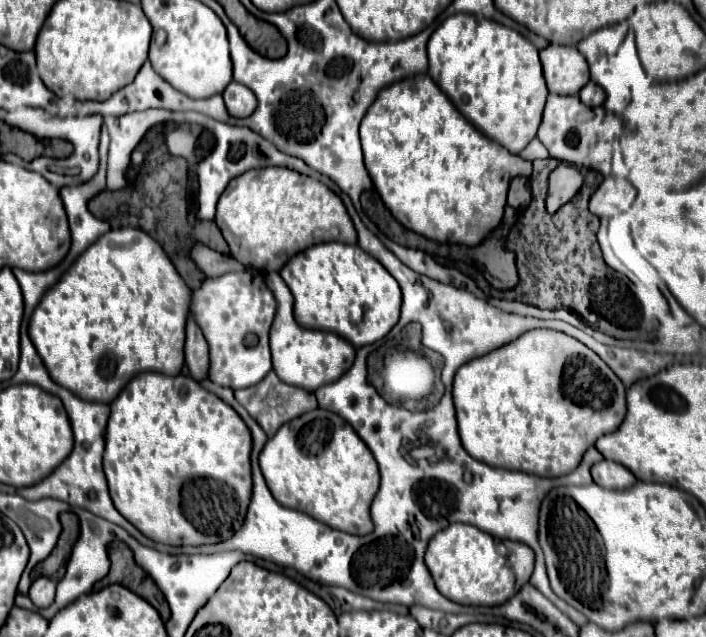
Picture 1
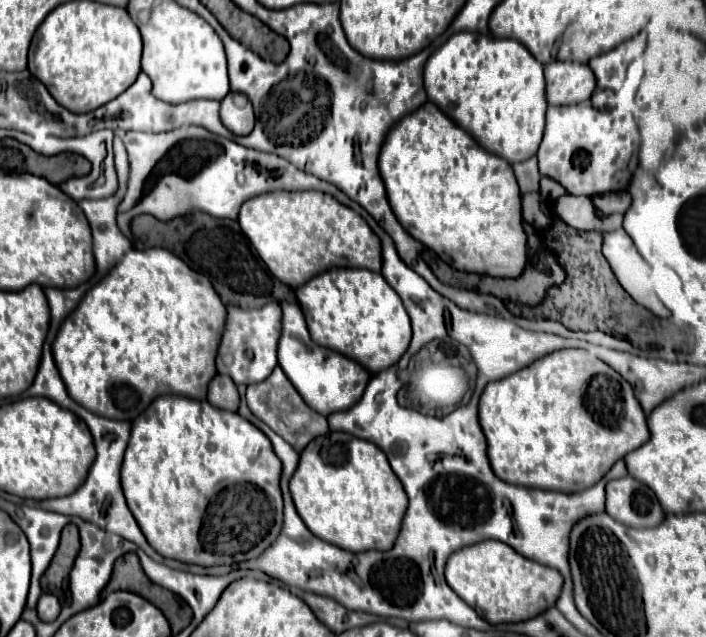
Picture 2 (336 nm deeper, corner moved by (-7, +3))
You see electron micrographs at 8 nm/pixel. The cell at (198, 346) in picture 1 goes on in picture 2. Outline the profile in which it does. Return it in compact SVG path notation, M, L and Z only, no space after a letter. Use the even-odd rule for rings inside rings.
M216 373L214 379L208 385L208 397L210 405L218 407L218 409L226 409L226 411L236 411L240 397L236 391L236 385L230 377Z

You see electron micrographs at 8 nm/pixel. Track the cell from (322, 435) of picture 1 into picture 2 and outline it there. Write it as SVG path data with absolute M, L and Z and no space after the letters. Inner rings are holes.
M330 431L306 445L306 449L300 453L298 467L290 479L290 493L296 511L316 537L334 543L342 549L348 549L352 553L366 549L378 551L392 549L400 531L402 517L408 507L408 497L402 489L402 483L390 469L384 451L366 439L354 437L344 431Z

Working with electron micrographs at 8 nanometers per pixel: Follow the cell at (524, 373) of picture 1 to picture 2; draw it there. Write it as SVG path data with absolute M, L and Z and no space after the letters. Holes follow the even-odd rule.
M558 349L558 351L552 351L552 353L536 359L528 367L524 367L524 369L520 369L520 371L508 375L508 377L502 377L498 381L490 381L484 387L482 395L480 395L478 417L480 417L480 427L482 427L482 431L486 435L486 441L488 441L488 459L490 459L490 465L492 465L494 473L500 479L504 479L506 483L538 487L538 489L550 489L550 491L564 491L564 493L576 493L576 491L592 487L594 483L598 483L606 475L606 471L618 459L622 459L626 453L634 451L636 447L644 445L650 439L650 431L648 431L648 425L646 425L646 415L644 415L638 399L634 397L632 385L620 373L616 373L610 365L606 365L604 361L598 361L598 357L594 357L586 349Z

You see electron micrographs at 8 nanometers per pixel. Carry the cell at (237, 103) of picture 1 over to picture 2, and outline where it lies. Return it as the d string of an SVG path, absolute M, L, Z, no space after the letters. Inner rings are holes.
M230 91L220 103L220 119L234 135L246 135L254 129L252 103L244 93Z

